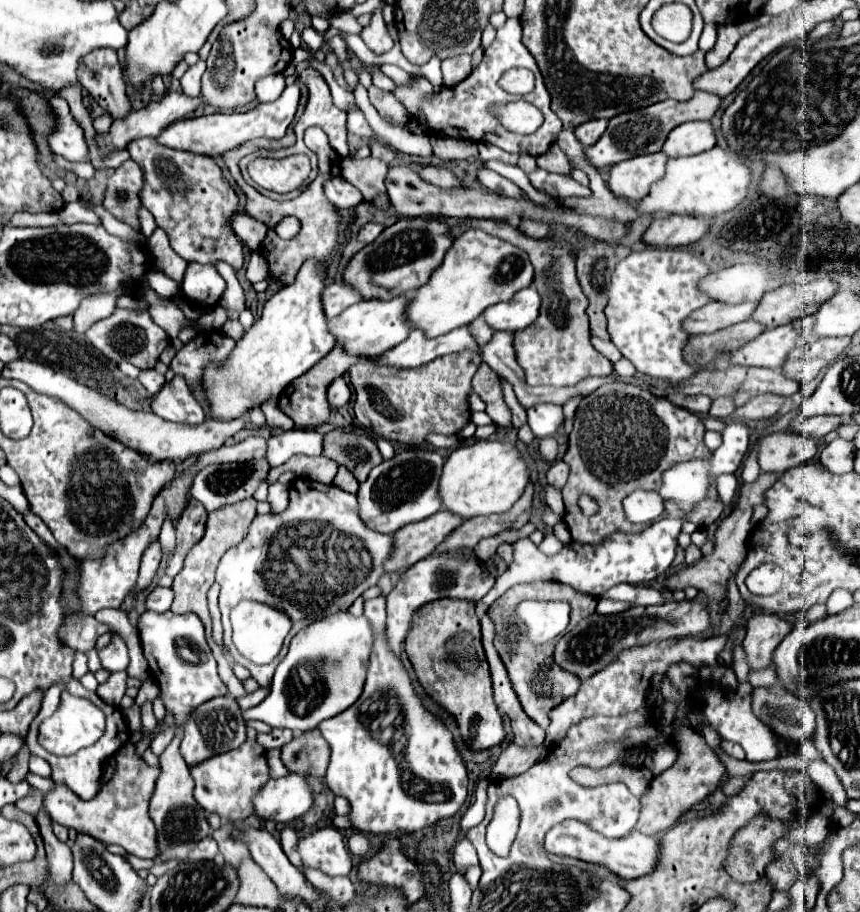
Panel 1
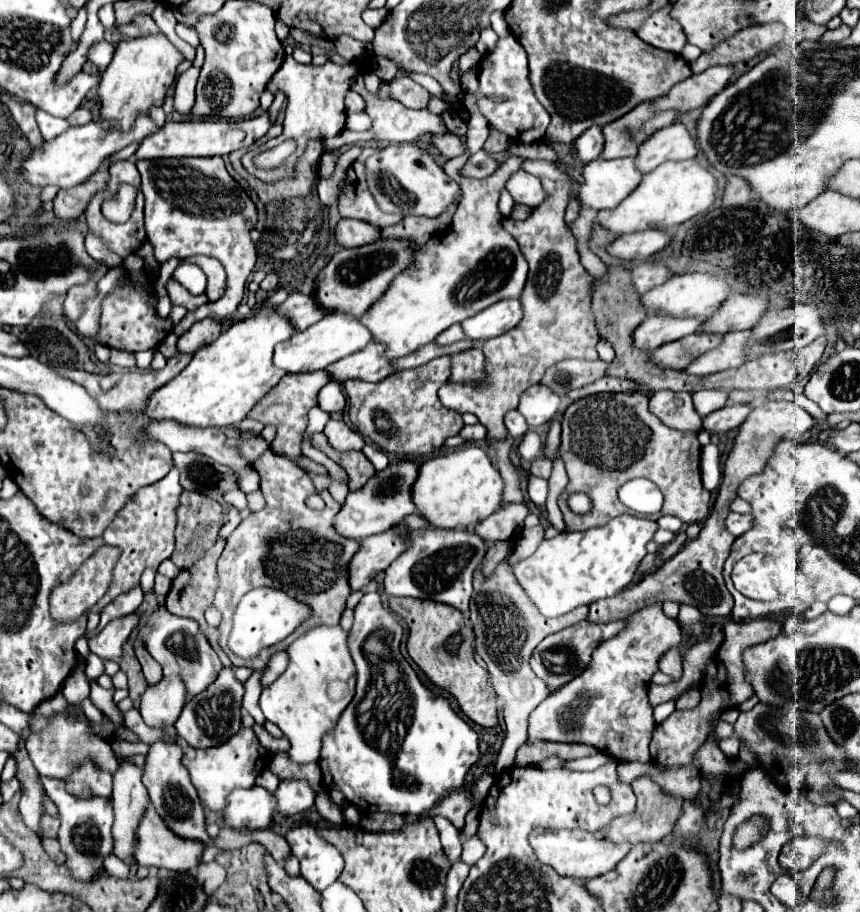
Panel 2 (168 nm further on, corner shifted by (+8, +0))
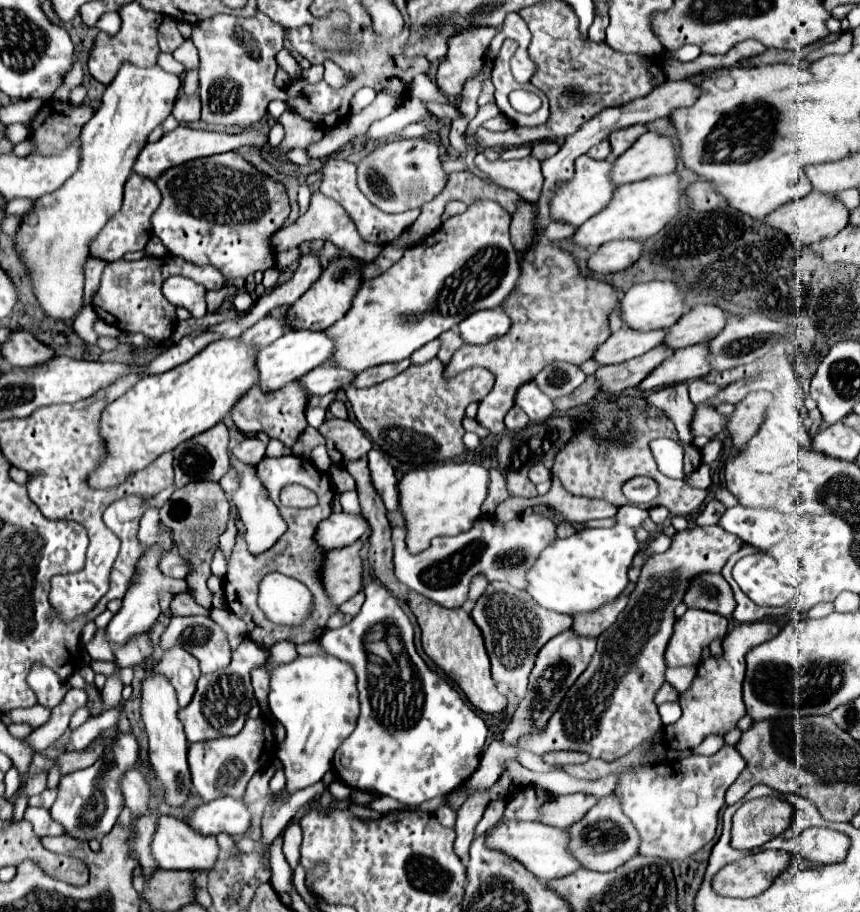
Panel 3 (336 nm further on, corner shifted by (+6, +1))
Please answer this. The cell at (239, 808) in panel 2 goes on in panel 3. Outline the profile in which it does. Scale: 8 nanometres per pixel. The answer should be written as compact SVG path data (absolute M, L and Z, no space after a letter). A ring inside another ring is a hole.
M219 798L207 802L189 812L189 826L205 836L215 836L219 832L237 836L245 834L251 826L253 814L249 812L247 804L237 798Z

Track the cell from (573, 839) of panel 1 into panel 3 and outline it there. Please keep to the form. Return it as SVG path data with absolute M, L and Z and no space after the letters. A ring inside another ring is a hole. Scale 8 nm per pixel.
M513 820L507 824L499 824L487 838L487 844L491 844L493 848L503 848L503 852L507 852L509 856L515 856L521 864L527 866L527 870L531 870L535 876L539 876L545 882L569 876L571 872L583 868L569 848L567 828L555 828L555 826L539 824L539 822L515 822Z

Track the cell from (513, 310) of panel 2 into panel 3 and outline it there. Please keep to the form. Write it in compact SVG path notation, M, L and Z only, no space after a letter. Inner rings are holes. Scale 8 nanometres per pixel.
M503 308L475 312L459 324L459 332L467 344L487 344L493 338L503 336L511 328L511 318L503 312Z

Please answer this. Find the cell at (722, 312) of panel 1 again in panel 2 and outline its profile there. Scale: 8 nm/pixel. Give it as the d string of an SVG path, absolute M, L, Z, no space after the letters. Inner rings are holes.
M645 317L633 331L633 343L637 349L653 351L659 345L677 341L699 329L703 319L671 319L671 317Z

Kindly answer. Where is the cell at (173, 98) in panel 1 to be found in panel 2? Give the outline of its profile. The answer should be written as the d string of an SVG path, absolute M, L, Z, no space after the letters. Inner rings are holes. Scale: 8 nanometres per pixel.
M139 115L133 129L127 133L107 129L107 123L101 123L101 121L91 121L81 127L69 127L65 133L55 137L55 141L45 141L39 149L33 149L33 153L21 165L23 179L31 183L33 187L47 187L47 185L55 185L61 189L75 187L83 183L87 177L91 177L105 157L121 151L123 147L131 143L143 141L155 129L157 127L149 115Z

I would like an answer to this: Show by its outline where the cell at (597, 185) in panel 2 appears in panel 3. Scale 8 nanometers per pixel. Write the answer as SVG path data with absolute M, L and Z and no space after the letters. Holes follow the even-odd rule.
M585 154L579 156L579 160L575 162L575 178L563 184L563 188L559 188L555 200L551 202L553 220L581 226L585 220L601 212L611 202L613 192L617 190L617 184L613 184L611 180L611 172L613 172L613 160L593 160Z

